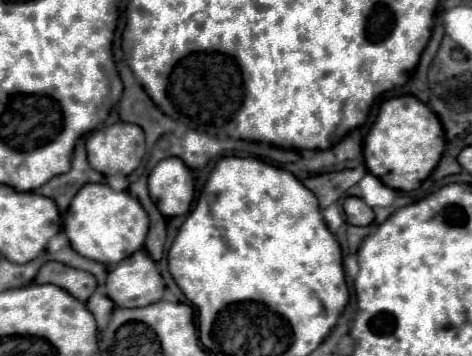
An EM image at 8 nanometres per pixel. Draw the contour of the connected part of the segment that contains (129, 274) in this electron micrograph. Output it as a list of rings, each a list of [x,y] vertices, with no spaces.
[[[139,250],[109,270],[105,288],[115,306],[141,308],[159,302],[165,286],[151,256]]]

